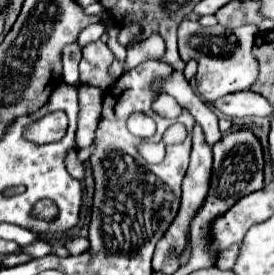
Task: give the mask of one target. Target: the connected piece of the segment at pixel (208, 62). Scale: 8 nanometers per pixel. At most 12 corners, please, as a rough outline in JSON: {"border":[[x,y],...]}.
{"border":[[184,19],[178,51],[196,59],[208,103],[258,79],[252,25]]}

